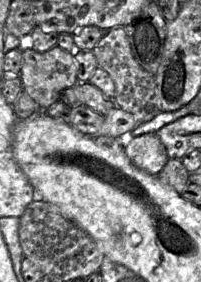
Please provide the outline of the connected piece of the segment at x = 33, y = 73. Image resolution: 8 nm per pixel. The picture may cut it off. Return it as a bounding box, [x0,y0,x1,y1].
[19,45,78,111]

